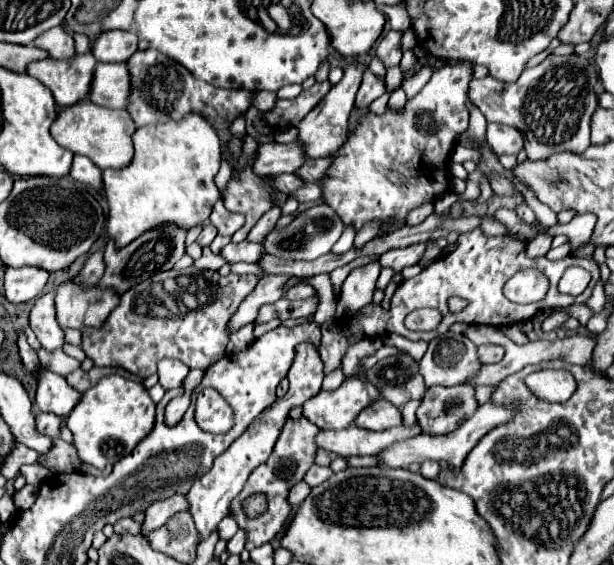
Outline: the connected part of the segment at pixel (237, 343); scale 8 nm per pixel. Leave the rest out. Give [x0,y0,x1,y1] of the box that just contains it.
[226,322,254,354]

